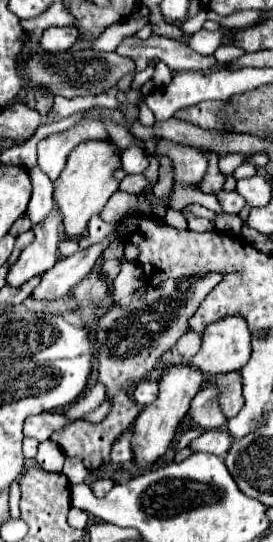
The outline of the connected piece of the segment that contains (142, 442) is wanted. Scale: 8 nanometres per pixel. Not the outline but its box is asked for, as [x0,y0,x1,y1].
[132,366,204,470]

